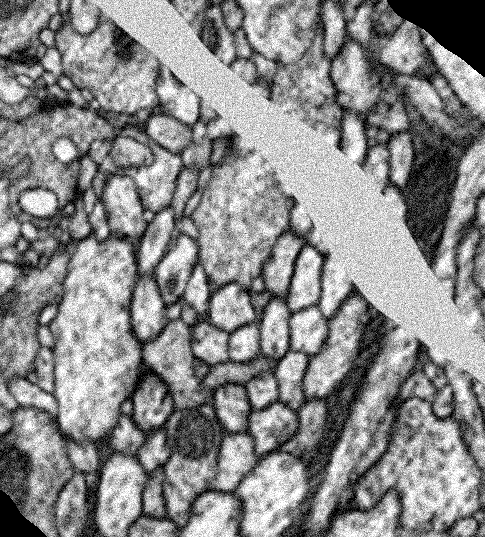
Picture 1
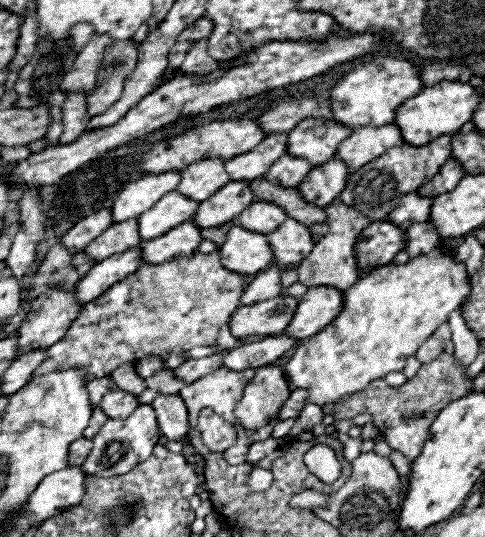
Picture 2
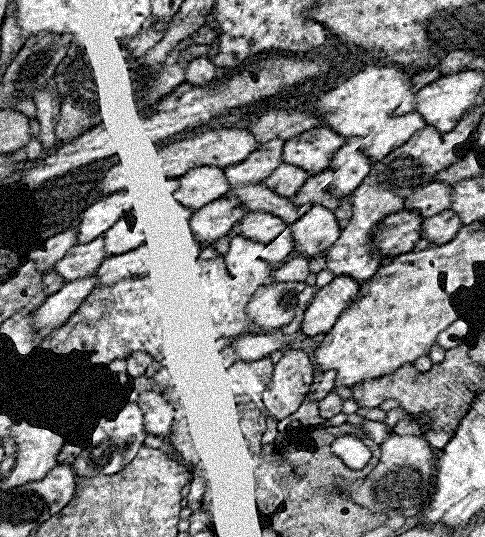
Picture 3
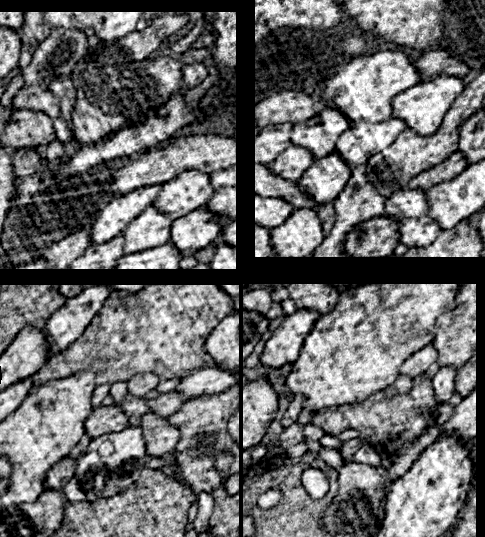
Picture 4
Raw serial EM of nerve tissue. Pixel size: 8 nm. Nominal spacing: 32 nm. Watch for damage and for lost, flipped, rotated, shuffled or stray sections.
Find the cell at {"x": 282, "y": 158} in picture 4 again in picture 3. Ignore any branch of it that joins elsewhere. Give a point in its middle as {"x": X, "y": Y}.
{"x": 287, "y": 179}

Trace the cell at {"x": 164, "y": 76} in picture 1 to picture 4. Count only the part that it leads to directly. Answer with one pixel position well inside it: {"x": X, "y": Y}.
{"x": 112, "y": 462}

